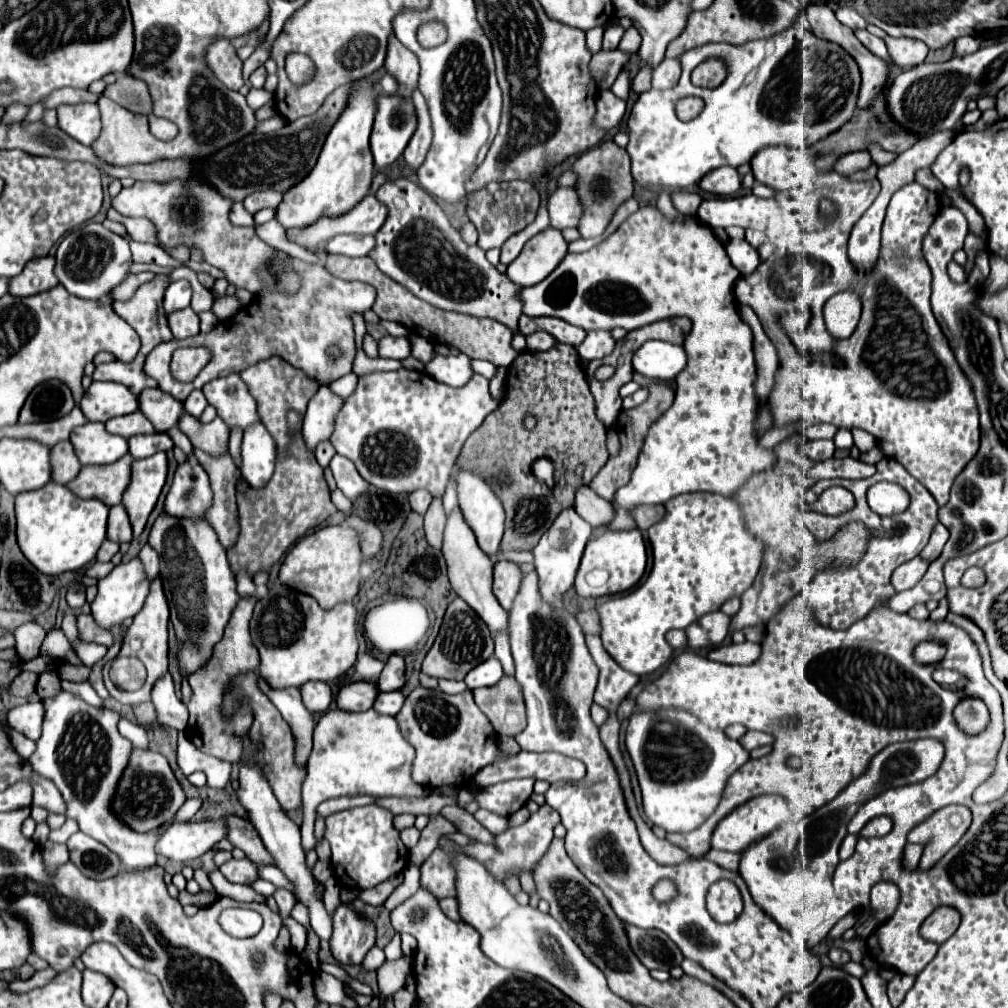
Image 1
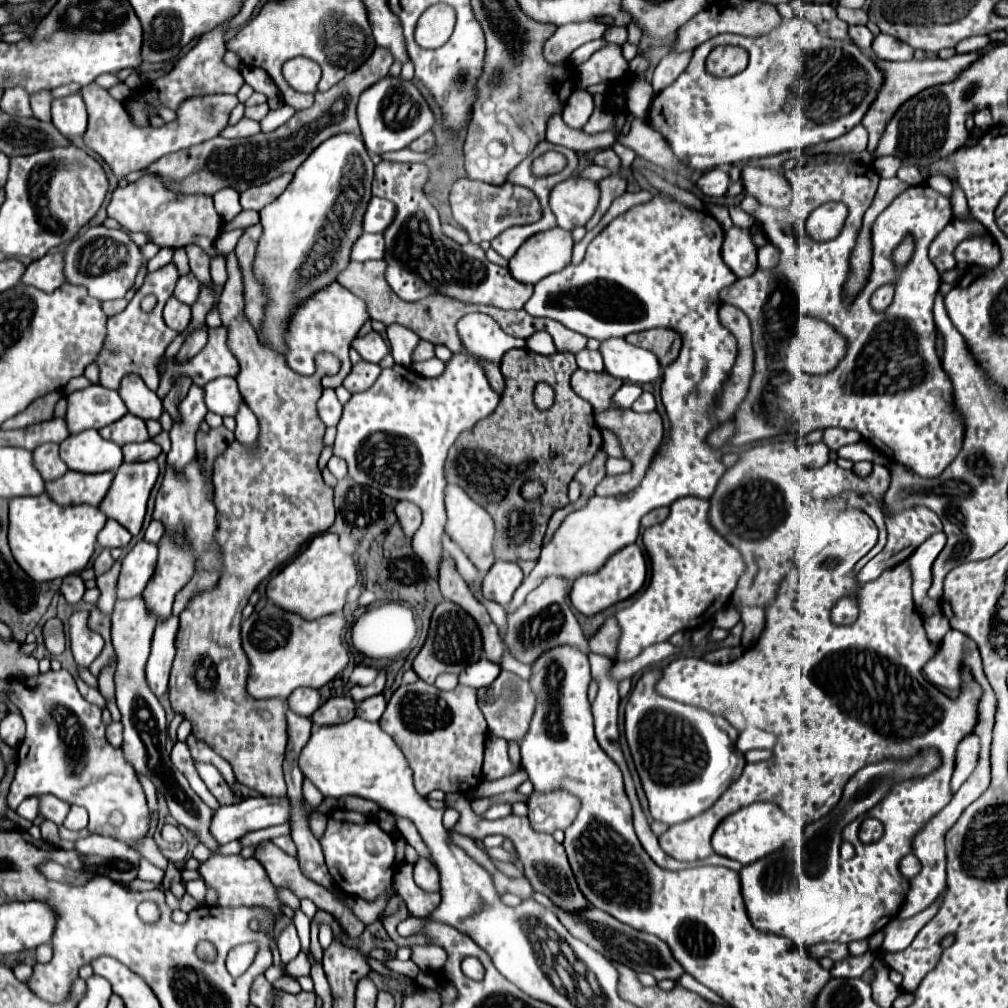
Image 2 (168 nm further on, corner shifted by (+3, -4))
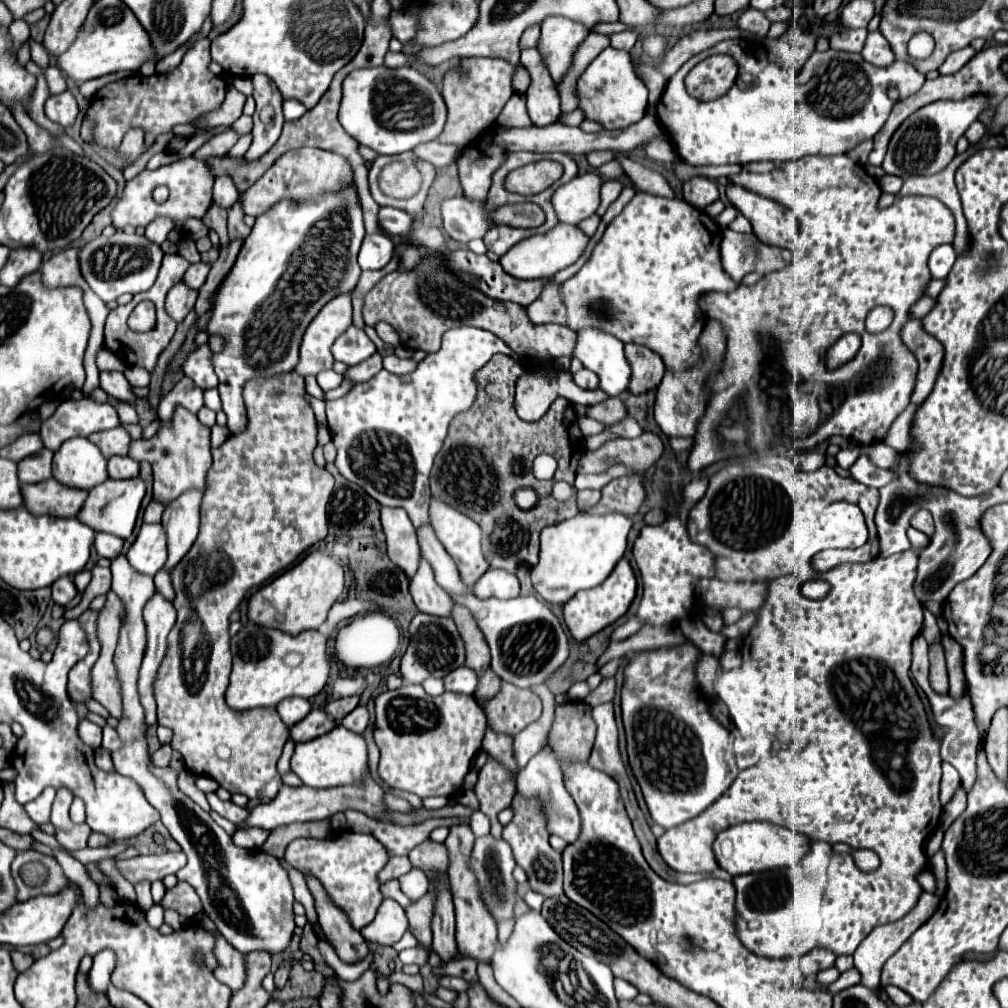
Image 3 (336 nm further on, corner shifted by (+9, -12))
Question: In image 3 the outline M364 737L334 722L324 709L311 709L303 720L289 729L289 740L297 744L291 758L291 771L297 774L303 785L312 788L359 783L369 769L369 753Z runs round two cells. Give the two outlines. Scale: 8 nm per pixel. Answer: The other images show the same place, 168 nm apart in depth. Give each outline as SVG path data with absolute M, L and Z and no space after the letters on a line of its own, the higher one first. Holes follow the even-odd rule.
M311 709L311 712L303 720L291 726L289 740L294 741L296 744L314 740L314 738L330 732L336 724L337 722L334 722L333 718L324 712L324 709Z
M337 723L323 736L301 742L295 746L291 758L291 771L297 774L305 786L332 788L333 786L359 783L369 769L369 753L363 734L351 732Z

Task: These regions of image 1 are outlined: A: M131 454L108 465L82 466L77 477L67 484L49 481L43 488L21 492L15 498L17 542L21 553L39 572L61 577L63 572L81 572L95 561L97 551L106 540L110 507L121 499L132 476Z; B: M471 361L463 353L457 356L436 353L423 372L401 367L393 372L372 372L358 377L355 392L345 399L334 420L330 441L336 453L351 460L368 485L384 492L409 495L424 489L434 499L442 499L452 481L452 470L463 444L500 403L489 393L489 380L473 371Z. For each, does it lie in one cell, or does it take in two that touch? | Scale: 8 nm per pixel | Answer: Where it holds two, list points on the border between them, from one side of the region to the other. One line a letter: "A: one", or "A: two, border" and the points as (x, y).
A: two, border (63, 485), (80, 497), (100, 499), (109, 507)
B: two, border (425, 371), (437, 380), (454, 386), (464, 384), (474, 372)

